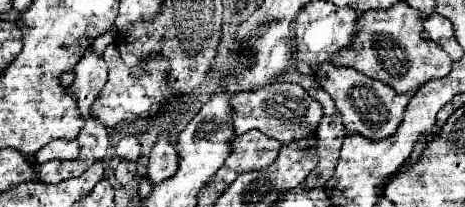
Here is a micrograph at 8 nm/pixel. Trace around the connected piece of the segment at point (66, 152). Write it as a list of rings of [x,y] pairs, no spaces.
[[[50,141],[48,145],[44,145],[44,149],[40,149],[36,153],[36,163],[48,163],[52,159],[58,159],[58,161],[72,161],[80,157],[80,143],[78,141]]]

